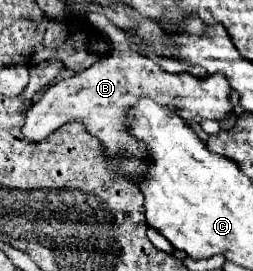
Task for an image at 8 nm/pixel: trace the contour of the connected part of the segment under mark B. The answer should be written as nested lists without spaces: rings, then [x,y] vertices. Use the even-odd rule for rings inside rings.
[[[106,56],[76,76],[52,84],[28,110],[22,134],[28,142],[36,144],[62,124],[82,122],[86,130],[102,142],[104,156],[116,166],[114,176],[124,176],[136,184],[138,172],[142,172],[142,150],[138,148],[138,142],[130,142],[124,116],[134,104],[138,104],[140,98],[152,98],[170,110],[188,110],[194,114],[194,122],[200,124],[202,120],[220,122],[234,112],[230,92],[232,88],[222,74],[212,74],[208,78],[196,78],[192,74],[168,74],[150,56]]]

